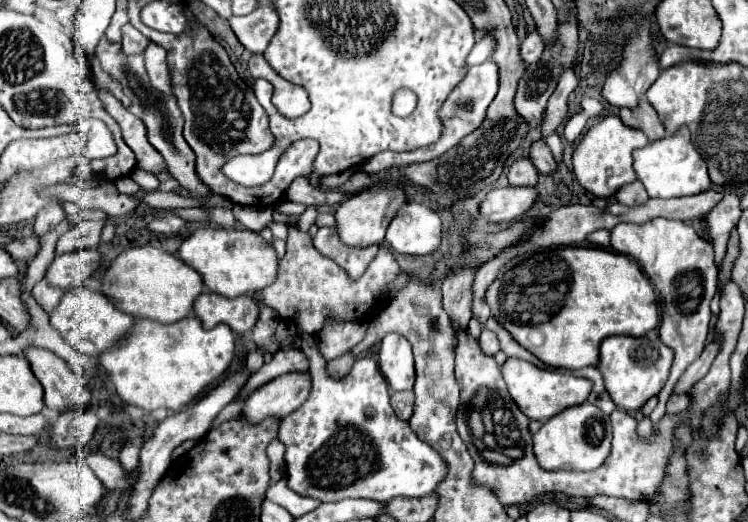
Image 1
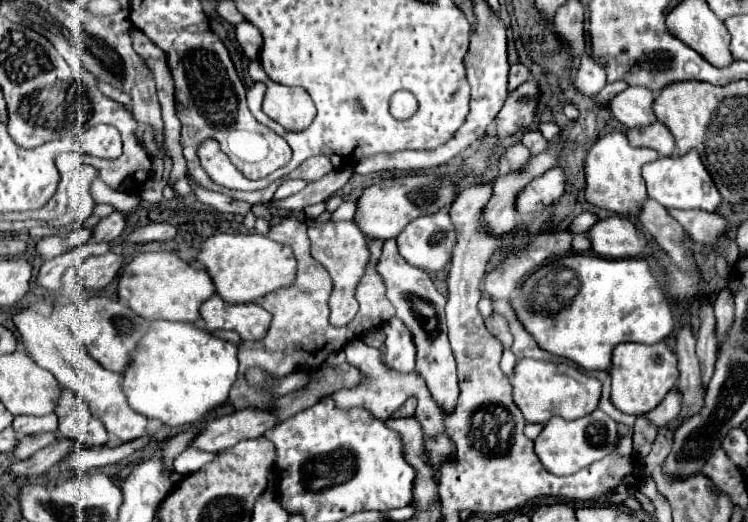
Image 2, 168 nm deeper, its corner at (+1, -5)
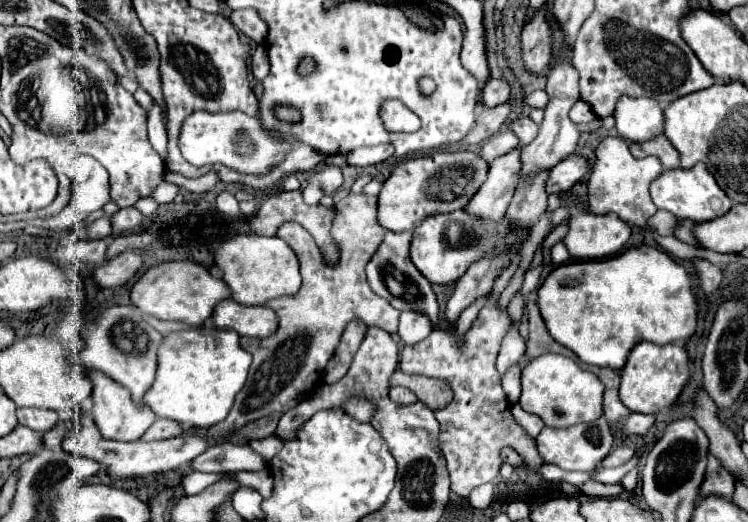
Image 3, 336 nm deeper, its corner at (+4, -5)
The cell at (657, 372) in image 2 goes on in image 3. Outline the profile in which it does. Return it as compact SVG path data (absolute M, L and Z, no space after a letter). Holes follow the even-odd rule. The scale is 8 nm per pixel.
M639 343L621 371L621 387L619 395L625 407L635 413L659 413L663 407L671 407L683 387L691 377L689 371L689 357L683 345L655 345L655 343Z

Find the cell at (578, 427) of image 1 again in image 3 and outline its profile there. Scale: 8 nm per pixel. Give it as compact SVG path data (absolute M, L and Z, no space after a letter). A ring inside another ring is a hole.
M601 417L593 423L579 423L573 427L565 429L555 429L555 427L543 427L539 437L535 439L537 451L545 463L553 463L565 471L593 471L611 451L613 447L613 437L609 431L609 423Z

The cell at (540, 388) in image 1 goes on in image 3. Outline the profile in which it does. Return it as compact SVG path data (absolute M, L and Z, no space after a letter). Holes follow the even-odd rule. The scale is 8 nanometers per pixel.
M543 355L533 359L523 369L521 385L521 407L533 415L539 415L547 427L571 427L603 417L603 383L593 373L583 371L569 357Z

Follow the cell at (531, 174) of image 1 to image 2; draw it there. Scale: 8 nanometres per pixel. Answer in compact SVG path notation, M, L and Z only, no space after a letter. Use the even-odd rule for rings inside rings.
M514 145L510 149L506 149L506 153L500 159L500 175L518 171L518 169L526 169L526 161L530 161L530 151L524 145Z

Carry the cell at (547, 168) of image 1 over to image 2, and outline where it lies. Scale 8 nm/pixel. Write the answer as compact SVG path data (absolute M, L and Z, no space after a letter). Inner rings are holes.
M538 129L524 133L524 137L522 137L522 145L526 145L526 147L530 149L532 155L536 155L536 153L544 153L544 151L548 149L548 141L542 137L542 133L540 133Z

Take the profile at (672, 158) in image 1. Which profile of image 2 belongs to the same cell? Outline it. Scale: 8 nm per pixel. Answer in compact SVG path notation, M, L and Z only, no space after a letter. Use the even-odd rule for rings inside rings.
M690 149L690 153L682 157L658 157L654 163L646 163L642 167L642 177L648 187L648 197L656 199L666 209L704 209L704 211L716 211L722 203L722 197L710 177L710 173L704 169L702 161L698 159L698 153Z

